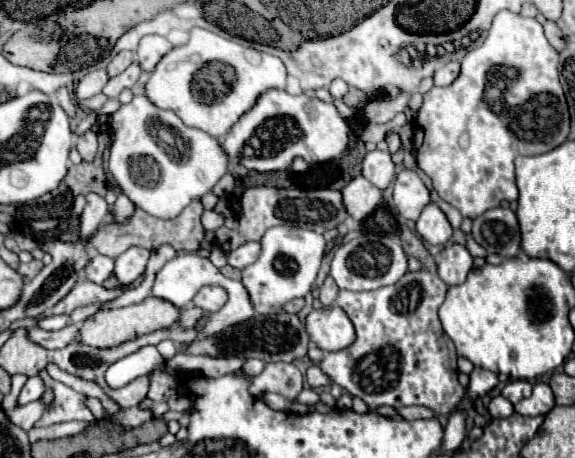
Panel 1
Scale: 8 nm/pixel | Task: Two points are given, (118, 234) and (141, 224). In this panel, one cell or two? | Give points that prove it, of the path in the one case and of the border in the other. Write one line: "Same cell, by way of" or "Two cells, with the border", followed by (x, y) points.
Same cell, by way of (129, 230)

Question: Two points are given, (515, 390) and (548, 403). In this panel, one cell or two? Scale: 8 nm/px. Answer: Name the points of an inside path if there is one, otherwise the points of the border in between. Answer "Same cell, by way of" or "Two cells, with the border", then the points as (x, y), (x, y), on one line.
Two cells, with the border (514, 404), (519, 403), (522, 399), (530, 397), (533, 391), (534, 381)

